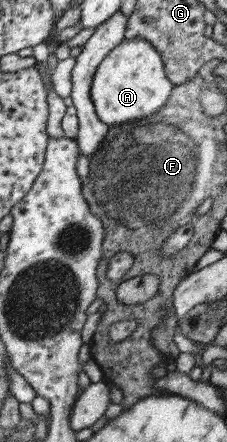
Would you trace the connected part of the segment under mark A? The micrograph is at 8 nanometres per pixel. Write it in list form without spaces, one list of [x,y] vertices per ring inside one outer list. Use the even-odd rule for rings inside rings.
[[[124,38],[104,56],[94,72],[91,98],[97,116],[106,125],[135,122],[161,108],[175,85],[168,79],[159,51],[148,40]]]

